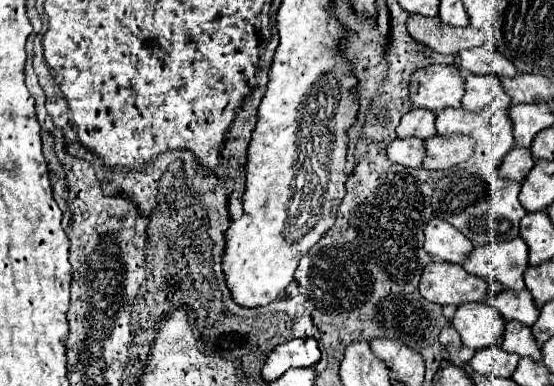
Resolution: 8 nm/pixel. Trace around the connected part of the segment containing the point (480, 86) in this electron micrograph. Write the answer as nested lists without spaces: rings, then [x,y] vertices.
[[[469,75],[465,79],[465,97],[463,109],[477,111],[481,107],[491,109],[507,109],[511,97],[503,91],[503,85],[497,77],[491,75]]]

